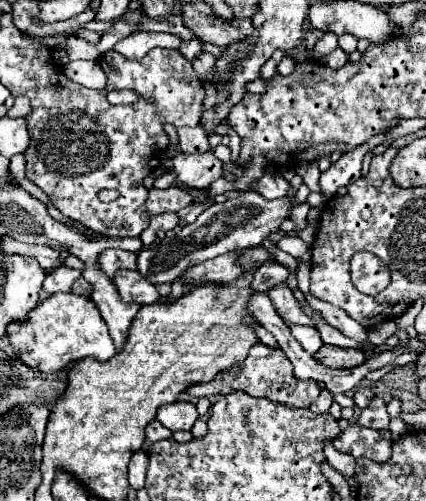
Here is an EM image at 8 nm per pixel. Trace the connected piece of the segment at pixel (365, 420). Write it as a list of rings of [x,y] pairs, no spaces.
[[[375,396],[369,406],[362,410],[357,424],[376,430],[389,430],[390,418],[386,404],[381,398]]]

